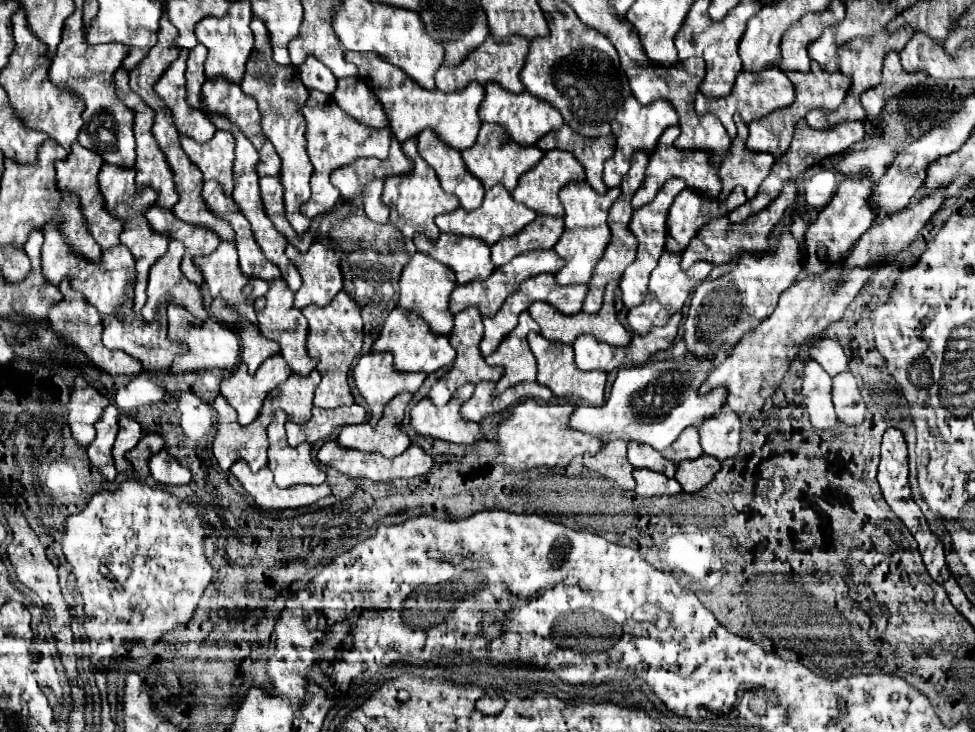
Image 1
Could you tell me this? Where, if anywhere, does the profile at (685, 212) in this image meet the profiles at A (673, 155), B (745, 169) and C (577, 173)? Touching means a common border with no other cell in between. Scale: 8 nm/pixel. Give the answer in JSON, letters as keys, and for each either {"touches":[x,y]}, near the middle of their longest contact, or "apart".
{"A":{"touches":[700,192]},"B":{"touches":[732,189]},"C":"apart"}

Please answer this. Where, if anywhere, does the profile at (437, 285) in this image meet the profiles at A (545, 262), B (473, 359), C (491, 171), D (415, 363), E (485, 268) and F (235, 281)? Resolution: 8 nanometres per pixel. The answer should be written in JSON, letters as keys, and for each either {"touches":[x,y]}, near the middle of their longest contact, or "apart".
{"A":{"touches":[449,301]},"B":{"touches":[454,324]},"C":"apart","D":{"touches":[423,319]},"E":{"touches":[441,263]},"F":"apart"}

